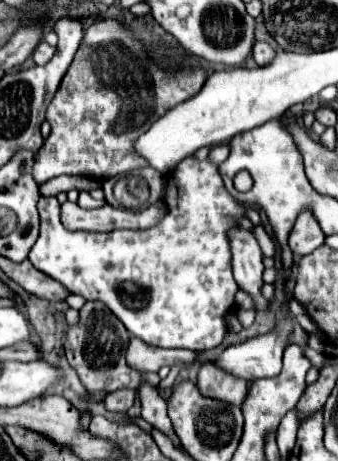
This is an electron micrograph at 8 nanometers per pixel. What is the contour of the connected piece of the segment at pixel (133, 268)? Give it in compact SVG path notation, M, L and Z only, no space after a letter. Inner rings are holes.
M195 158L183 160L167 180L167 214L159 226L149 230L113 230L107 234L95 232L69 232L59 220L59 202L53 198L39 200L41 214L41 232L37 242L29 252L33 266L51 278L59 280L73 294L83 296L85 300L103 302L123 324L125 328L141 338L143 342L159 348L189 348L189 350L207 350L221 344L227 326L225 314L235 304L237 284L231 272L231 250L227 232L237 226L235 218L245 216L245 208L259 210L257 204L237 202L223 186L219 170L209 160L197 162ZM127 284L135 284L139 292L127 290Z

